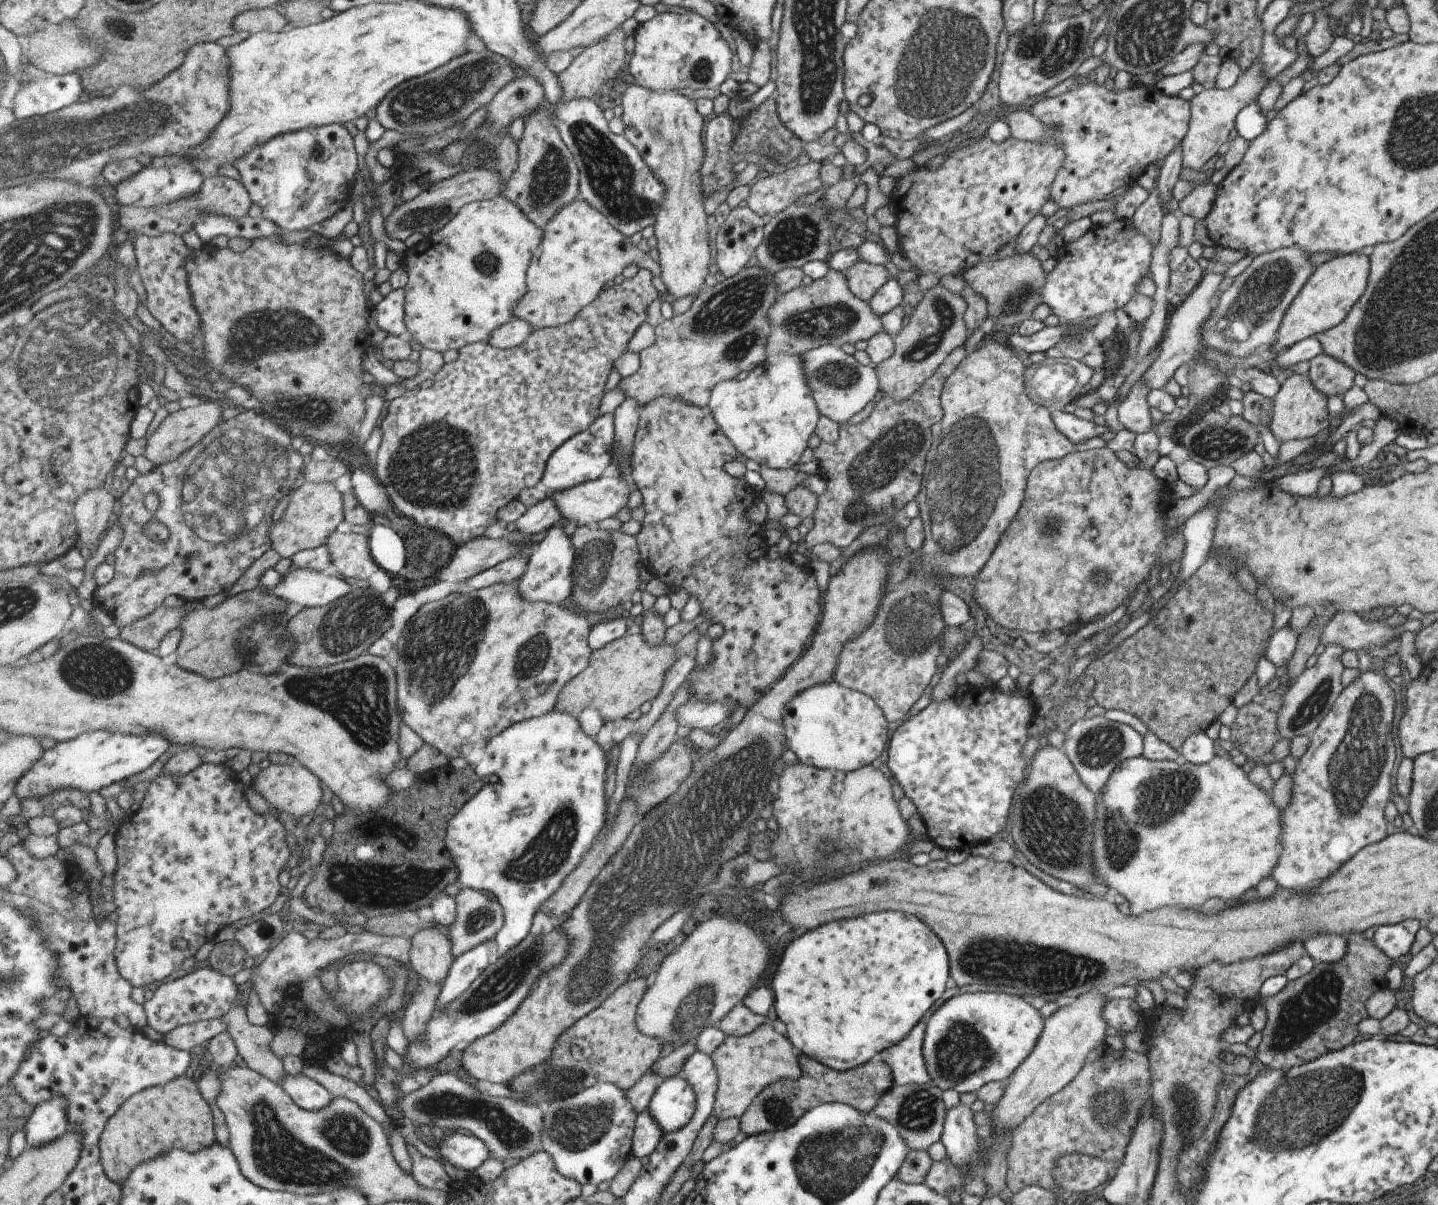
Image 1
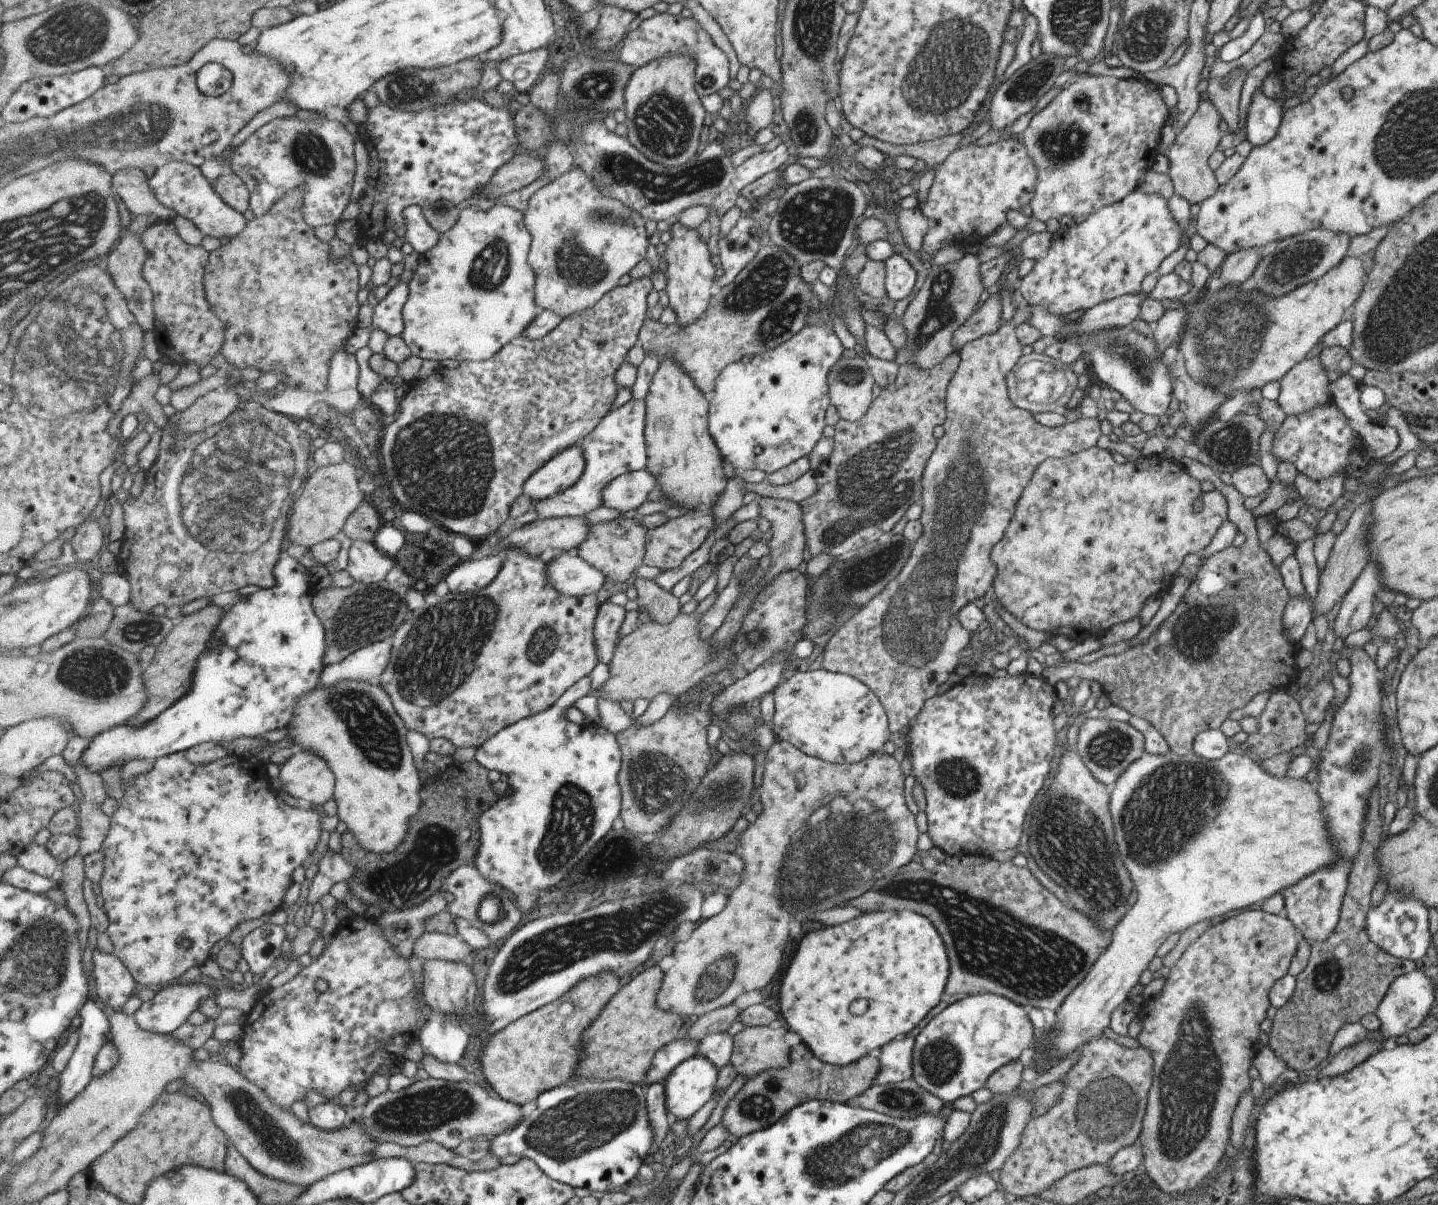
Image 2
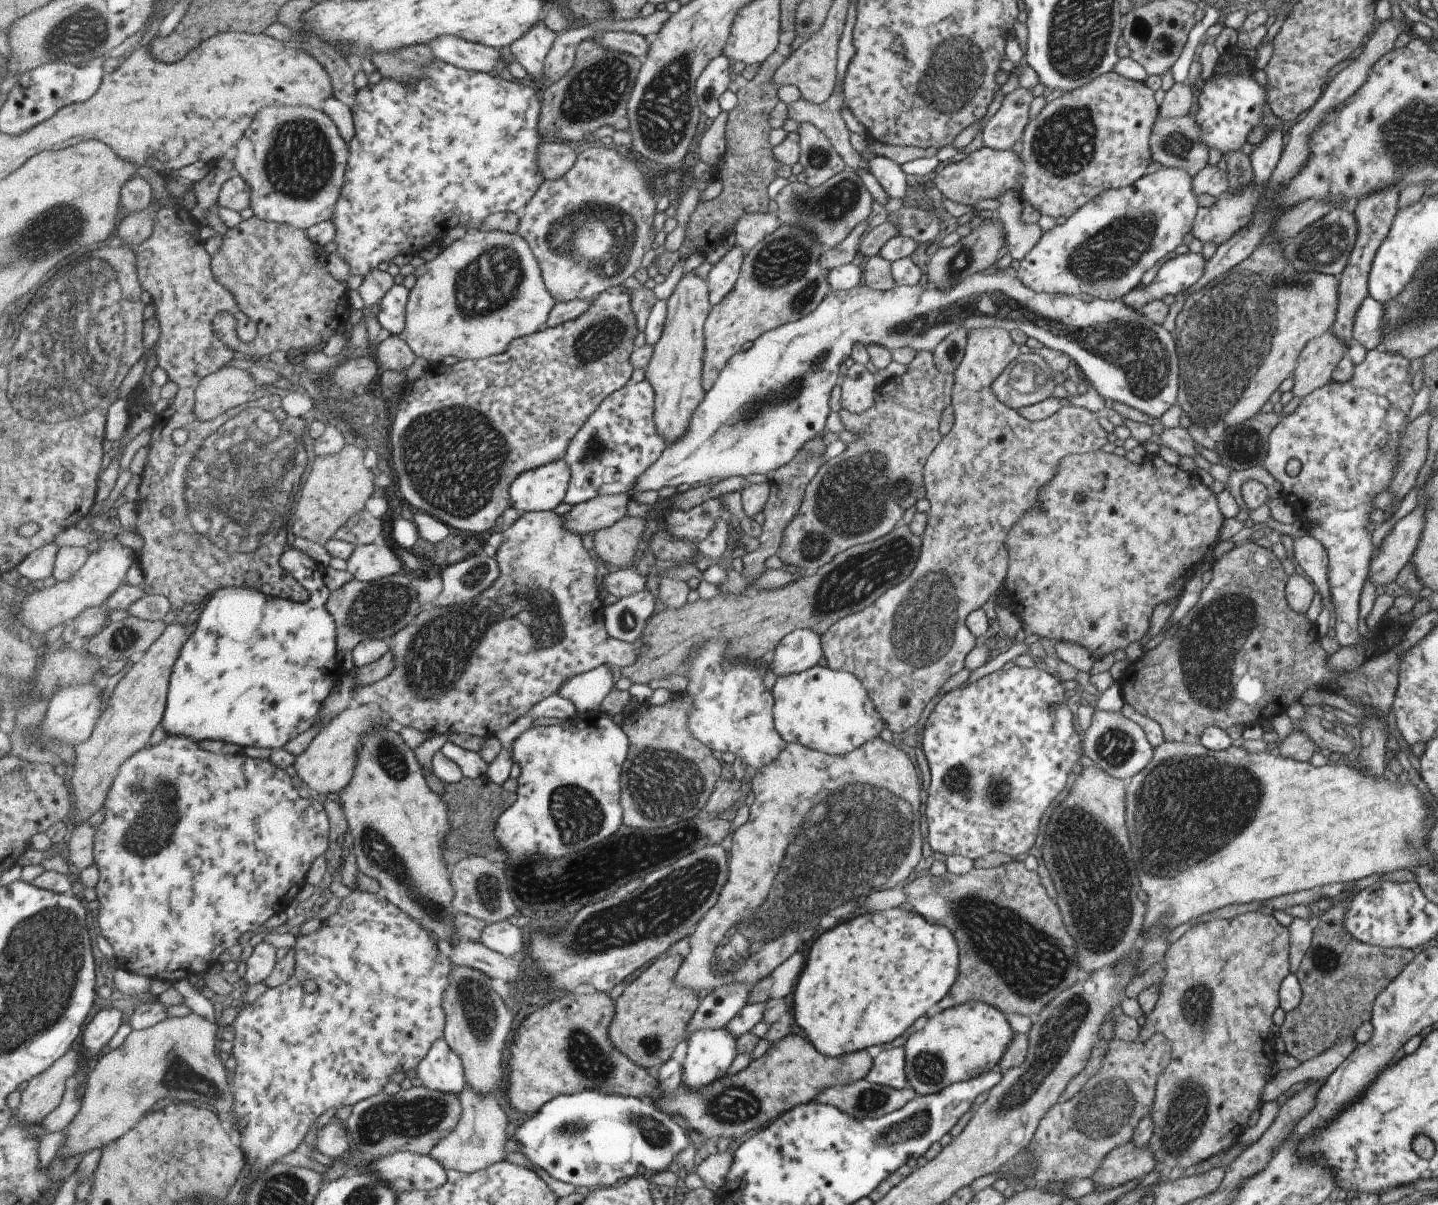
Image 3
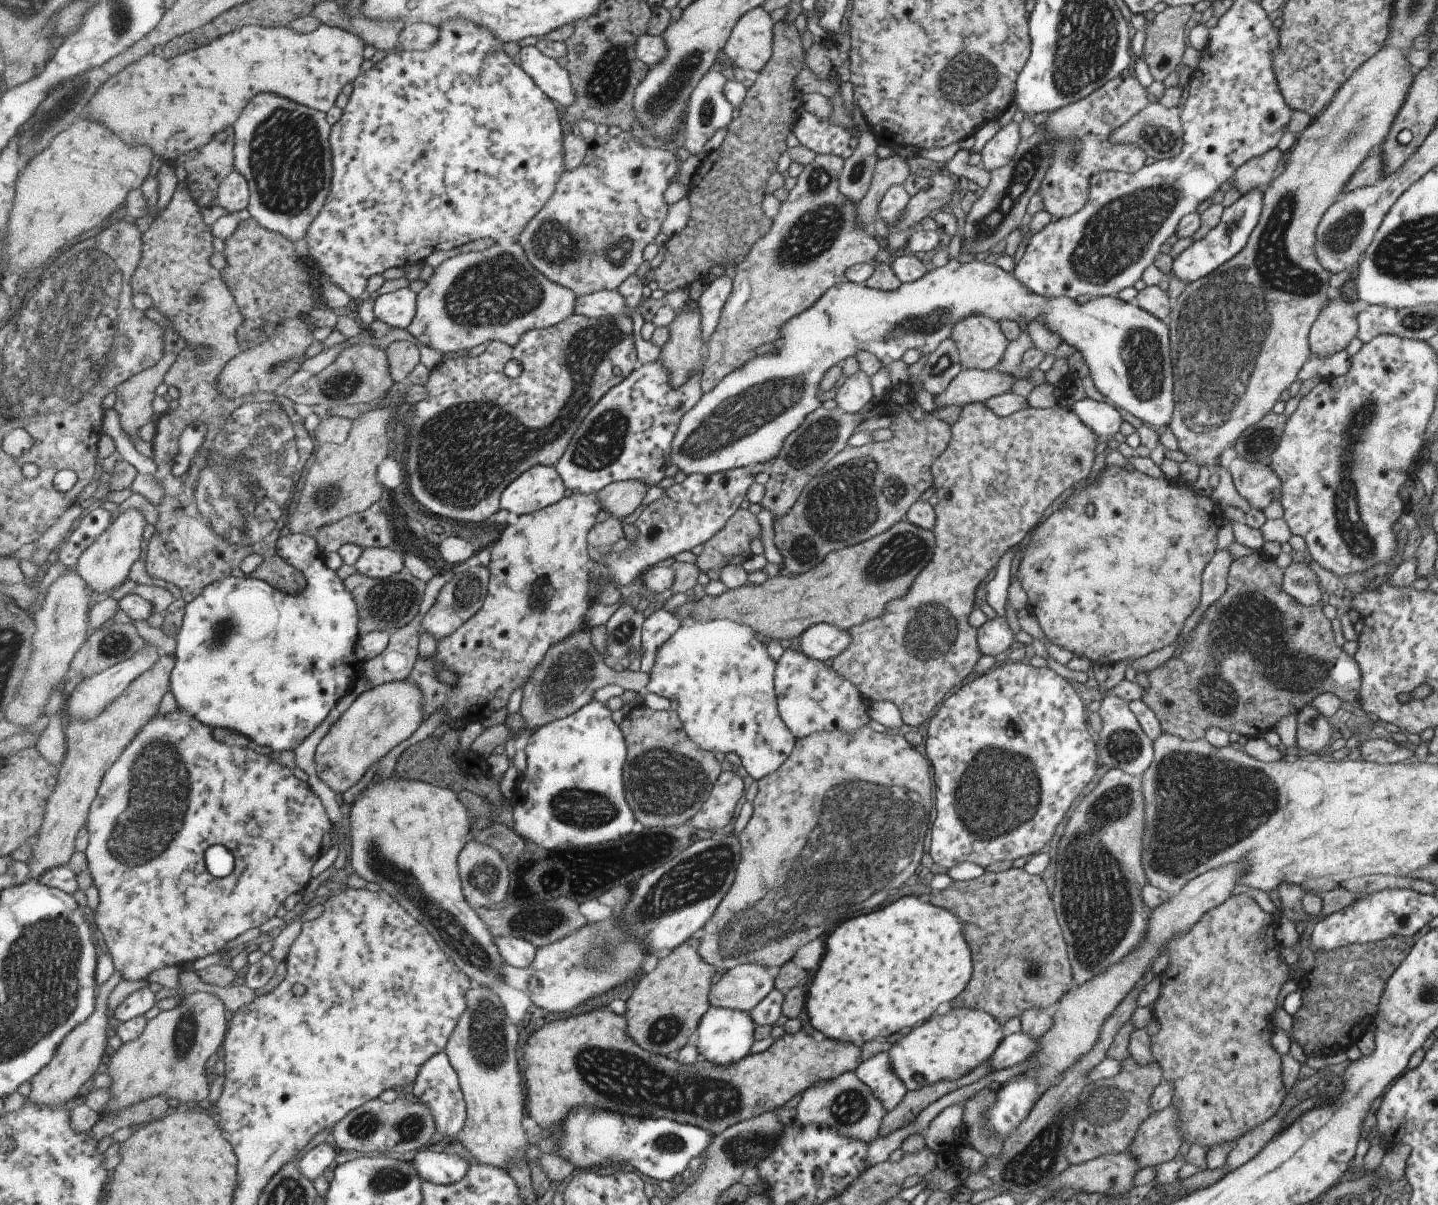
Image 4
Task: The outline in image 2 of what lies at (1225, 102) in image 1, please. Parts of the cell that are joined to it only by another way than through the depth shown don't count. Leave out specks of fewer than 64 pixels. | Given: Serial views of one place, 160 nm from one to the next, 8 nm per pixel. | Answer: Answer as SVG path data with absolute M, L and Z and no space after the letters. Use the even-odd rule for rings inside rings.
M1200 98L1199 102L1195 112L1187 120L1187 124L1175 130L1174 142L1163 154L1163 158L1160 157L1167 161L1166 175L1173 185L1173 193L1185 198L1189 205L1199 205L1203 200L1209 198L1218 186L1214 172L1207 165L1207 160L1219 144L1220 115L1210 101Z

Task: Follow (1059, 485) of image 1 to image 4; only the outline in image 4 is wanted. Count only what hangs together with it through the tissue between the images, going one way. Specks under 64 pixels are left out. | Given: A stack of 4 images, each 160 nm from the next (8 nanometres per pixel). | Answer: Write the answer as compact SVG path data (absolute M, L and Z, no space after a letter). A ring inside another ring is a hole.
M1105 466L1093 482L1085 484L1083 488L1073 490L1065 502L1051 512L1043 522L1035 526L1031 532L1027 546L1019 558L1015 578L1027 595L1027 611L1038 620L1038 629L1049 642L1059 648L1069 650L1072 656L1085 657L1087 660L1101 666L1125 661L1127 658L1136 660L1150 652L1157 651L1177 641L1185 620L1194 612L1200 602L1200 579L1205 566L1214 556L1217 531L1224 525L1223 511L1209 497L1201 496L1190 489L1185 483L1170 481L1164 478L1150 478L1138 471L1128 472L1117 466ZM1091 504L1094 512L1091 516L1085 513L1085 505Z

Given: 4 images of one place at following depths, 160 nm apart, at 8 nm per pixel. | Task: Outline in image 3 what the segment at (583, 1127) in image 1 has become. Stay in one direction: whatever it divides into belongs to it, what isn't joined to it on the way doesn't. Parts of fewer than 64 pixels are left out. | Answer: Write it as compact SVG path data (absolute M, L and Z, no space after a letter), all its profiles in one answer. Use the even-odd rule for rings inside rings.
M587 1089L586 1091L580 1093L566 1094L565 1096L556 1095L556 1098L550 1100L540 1111L537 1111L535 1115L532 1115L527 1120L523 1122L518 1122L511 1130L512 1138L516 1141L518 1150L537 1168L541 1167L543 1170L546 1170L553 1178L556 1178L558 1181L564 1183L571 1183L575 1186L585 1186L585 1188L609 1188L613 1187L623 1180L630 1179L635 1177L637 1174L637 1168L643 1166L645 1170L653 1170L656 1172L663 1172L663 1170L671 1170L671 1166L675 1163L675 1156L679 1152L683 1152L685 1148L688 1147L690 1143L688 1137L688 1131L683 1130L673 1118L669 1118L666 1112L655 1108L653 1102L649 1100L643 1100L643 1098L638 1098L634 1096L620 1095L617 1093L607 1093L601 1091L596 1091L593 1089Z

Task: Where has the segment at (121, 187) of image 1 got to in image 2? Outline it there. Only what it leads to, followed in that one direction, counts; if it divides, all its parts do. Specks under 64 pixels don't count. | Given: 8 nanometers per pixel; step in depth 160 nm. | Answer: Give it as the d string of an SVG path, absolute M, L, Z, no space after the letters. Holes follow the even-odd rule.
M187 162L167 163L164 167L156 170L149 179L149 184L155 192L155 196L167 208L169 215L180 215L196 226L204 236L215 236L216 238L231 238L237 236L247 228L250 222L228 206L214 190L213 182L209 182L201 168Z

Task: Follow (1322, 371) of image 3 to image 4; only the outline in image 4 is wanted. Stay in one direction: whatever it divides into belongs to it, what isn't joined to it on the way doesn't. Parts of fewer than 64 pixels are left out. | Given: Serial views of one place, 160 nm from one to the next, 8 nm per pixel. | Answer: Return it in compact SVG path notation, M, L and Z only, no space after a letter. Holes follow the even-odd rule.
M1342 291L1330 292L1331 297L1327 298L1327 302L1321 306L1317 319L1313 322L1311 329L1308 333L1308 346L1309 351L1313 356L1319 356L1319 358L1327 358L1335 352L1345 350L1345 347L1352 338L1356 337L1357 333L1357 313L1360 306L1349 302Z

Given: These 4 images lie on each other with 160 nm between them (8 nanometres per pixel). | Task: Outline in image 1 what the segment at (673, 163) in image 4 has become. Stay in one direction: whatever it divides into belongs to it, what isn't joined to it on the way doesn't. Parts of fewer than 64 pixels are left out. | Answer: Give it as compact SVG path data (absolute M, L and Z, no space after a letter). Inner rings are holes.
M583 198L566 205L543 230L544 239L528 268L527 295L515 308L515 318L532 323L533 327L555 328L570 323L588 304L595 302L605 286L623 274L629 264L662 276L659 262L634 247L630 237L615 228L602 212Z

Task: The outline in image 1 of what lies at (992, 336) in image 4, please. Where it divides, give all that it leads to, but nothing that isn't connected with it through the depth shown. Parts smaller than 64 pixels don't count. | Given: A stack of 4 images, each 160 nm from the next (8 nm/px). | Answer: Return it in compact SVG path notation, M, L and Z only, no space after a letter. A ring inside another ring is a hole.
M987 339L985 344L980 348L973 350L973 352L966 354L965 358L957 364L953 373L951 373L947 380L945 380L941 394L940 407L942 408L942 417L940 420L940 435L935 436L932 440L931 450L925 459L924 471L921 473L921 486L917 491L915 500L918 508L918 517L922 522L924 528L924 541L922 547L917 551L907 552L901 566L907 571L907 579L902 583L897 584L895 588L891 588L888 593L884 594L881 599L879 608L877 609L874 621L862 631L859 636L847 641L841 649L838 656L835 668L833 681L845 688L869 695L875 704L881 709L883 716L887 722L897 722L902 720L907 714L911 704L919 698L919 696L927 691L929 687L929 680L931 676L937 672L935 666L935 658L940 653L940 634L944 631L945 626L940 612L938 611L938 596L941 591L945 591L935 580L935 575L939 572L945 575L954 577L966 577L969 580L975 576L981 567L987 562L995 543L1003 534L1005 528L1013 520L1017 509L1020 507L1021 501L1024 497L1024 488L1026 485L1026 478L1029 472L1043 461L1057 460L1062 456L1069 454L1072 450L1072 445L1067 437L1064 437L1053 424L1049 410L1045 405L1032 403L1025 395L1024 388L1024 370L1026 368L1021 364L1021 360L1017 359L1014 351L1005 345L1003 342L995 342Z

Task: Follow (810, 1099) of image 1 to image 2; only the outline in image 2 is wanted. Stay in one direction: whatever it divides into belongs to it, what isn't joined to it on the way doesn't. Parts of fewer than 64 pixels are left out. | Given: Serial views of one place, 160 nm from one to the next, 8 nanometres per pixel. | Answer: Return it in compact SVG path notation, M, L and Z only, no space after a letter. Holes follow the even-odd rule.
M799 1042L788 1050L789 1064L785 1068L769 1068L747 1079L743 1086L723 1108L719 1124L738 1139L750 1133L772 1127L781 1116L797 1106L811 1101L838 1101L845 1103L855 1096L860 1096L870 1085L874 1084L879 1064L875 1053L865 1055L856 1062L846 1066L836 1066L821 1062L809 1048Z

